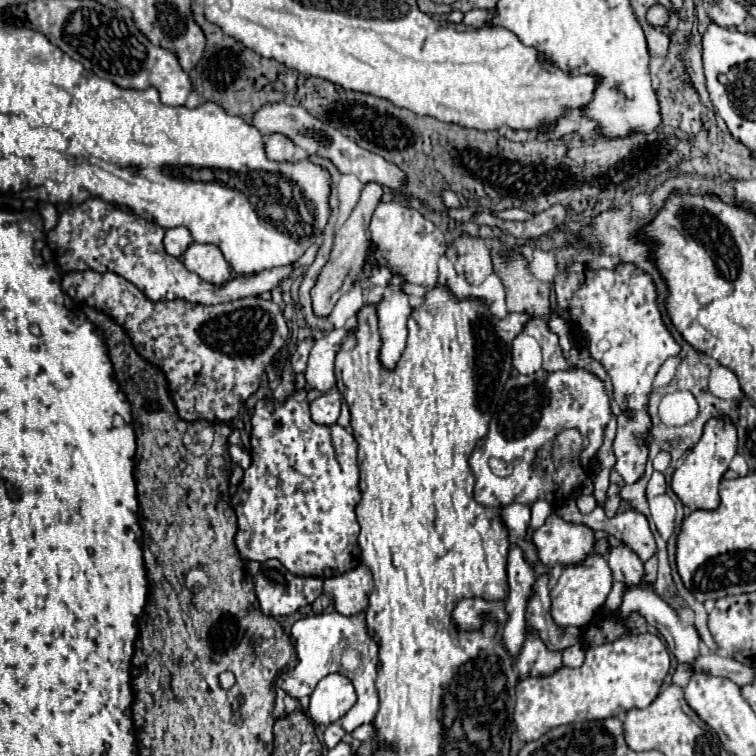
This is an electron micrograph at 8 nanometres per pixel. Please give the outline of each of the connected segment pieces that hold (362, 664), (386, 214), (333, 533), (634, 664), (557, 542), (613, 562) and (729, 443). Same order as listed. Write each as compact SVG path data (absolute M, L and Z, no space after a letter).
M322 612L314 616L300 618L292 626L292 638L294 648L298 656L296 668L282 672L276 680L276 684L286 690L292 698L304 698L310 696L310 692L316 688L318 680L324 678L330 672L344 674L352 680L358 700L356 704L340 718L340 726L346 732L352 732L360 724L370 724L378 712L378 692L376 692L376 662L378 662L378 646L370 638L366 628L366 616L364 612L358 612L354 616L342 616L340 612Z
M402 202L380 204L372 216L372 246L378 266L386 266L392 272L400 272L410 284L422 284L432 290L438 284L438 260L444 256L448 244L440 228L436 228L424 214Z
M306 388L298 390L284 402L260 400L252 416L252 464L244 470L242 484L232 498L232 508L238 518L236 546L242 558L264 562L270 558L280 560L292 574L298 576L338 576L360 564L356 506L362 498L358 488L360 470L356 464L356 440L338 426L320 426L312 422L308 412Z
M626 634L618 638L612 644L602 644L596 648L586 650L584 664L578 668L558 668L550 676L530 676L520 680L516 688L516 712L514 712L514 724L516 732L522 742L532 742L538 740L542 734L548 730L554 730L562 724L574 724L574 722L584 722L584 720L604 720L612 716L620 716L628 712L630 708L646 708L660 692L660 684L666 678L670 670L670 658L666 652L666 646L656 634Z
M550 514L546 522L534 532L532 542L538 550L542 564L552 568L558 564L578 564L590 556L594 546L594 534L584 524L562 520L558 514Z
M626 544L610 546L608 564L614 572L614 580L624 582L626 586L636 586L640 582L640 578L644 576L642 560Z
M716 416L706 422L702 438L696 442L694 448L688 450L688 456L682 458L680 466L672 474L670 486L676 492L676 496L682 500L684 506L688 506L690 510L716 508L716 504L720 502L718 484L720 484L724 472L728 470L730 460L736 454L736 446L738 446L736 426L730 420L726 420L724 416Z

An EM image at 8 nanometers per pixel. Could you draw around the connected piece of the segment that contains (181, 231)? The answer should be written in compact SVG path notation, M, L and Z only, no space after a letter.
M176 226L176 228L168 228L166 234L164 234L164 248L170 256L182 256L184 254L184 248L188 248L188 244L192 242L192 236L188 232L188 228L184 226Z

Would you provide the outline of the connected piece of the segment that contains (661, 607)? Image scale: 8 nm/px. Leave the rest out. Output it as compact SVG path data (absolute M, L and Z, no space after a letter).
M652 586L646 588L628 588L620 606L620 614L626 618L632 612L638 612L646 618L650 626L654 626L668 642L670 650L678 658L678 662L694 660L700 650L700 638L696 628L682 626L676 612L654 592Z

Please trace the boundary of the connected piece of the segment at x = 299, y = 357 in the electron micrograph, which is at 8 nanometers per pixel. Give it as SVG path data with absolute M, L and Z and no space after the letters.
M306 338L298 344L296 348L296 374L300 374L300 368L306 368L306 362L308 362L308 354L310 354L310 348L314 346L314 340L312 338Z

